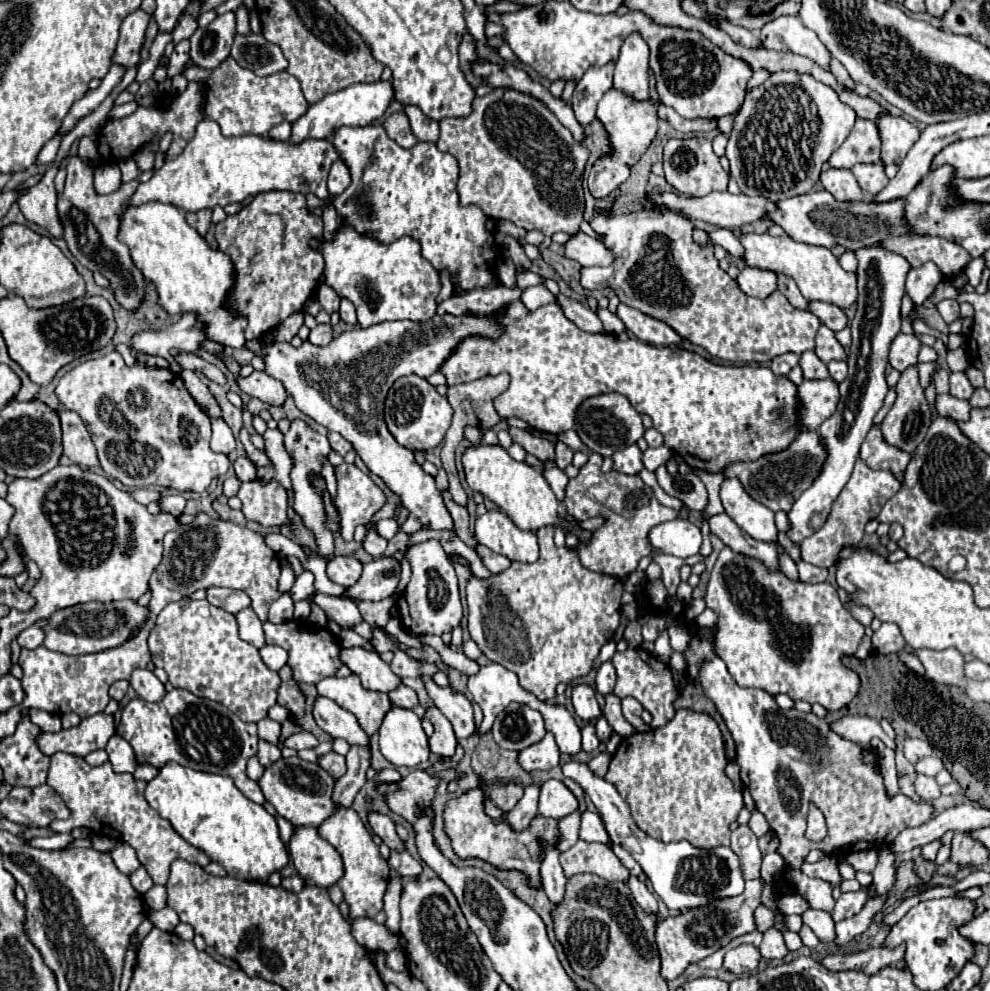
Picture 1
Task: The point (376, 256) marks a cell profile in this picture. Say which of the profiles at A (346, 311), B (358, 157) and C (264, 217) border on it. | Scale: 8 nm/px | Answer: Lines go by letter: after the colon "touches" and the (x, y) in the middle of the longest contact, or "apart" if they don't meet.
A: touches (354, 308)
B: touches (393, 242)
C: touches (319, 251)

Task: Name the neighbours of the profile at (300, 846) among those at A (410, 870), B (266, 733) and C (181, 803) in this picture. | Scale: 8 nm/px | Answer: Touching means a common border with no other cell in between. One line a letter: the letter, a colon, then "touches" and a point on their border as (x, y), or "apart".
A: apart
B: apart
C: touches (288, 852)

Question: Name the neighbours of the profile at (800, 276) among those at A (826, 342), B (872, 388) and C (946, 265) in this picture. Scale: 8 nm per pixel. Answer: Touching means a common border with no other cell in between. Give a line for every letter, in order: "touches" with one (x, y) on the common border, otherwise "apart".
A: apart
B: touches (857, 288)
C: touches (807, 242)

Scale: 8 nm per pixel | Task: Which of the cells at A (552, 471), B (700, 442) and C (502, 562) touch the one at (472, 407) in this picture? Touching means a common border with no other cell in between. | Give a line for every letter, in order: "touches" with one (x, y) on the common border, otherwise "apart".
A: apart
B: touches (497, 396)
C: apart

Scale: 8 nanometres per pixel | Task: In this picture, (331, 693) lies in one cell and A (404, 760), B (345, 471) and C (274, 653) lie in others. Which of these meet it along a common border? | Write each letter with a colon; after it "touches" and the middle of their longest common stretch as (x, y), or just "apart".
A: touches (383, 718)
B: apart
C: apart

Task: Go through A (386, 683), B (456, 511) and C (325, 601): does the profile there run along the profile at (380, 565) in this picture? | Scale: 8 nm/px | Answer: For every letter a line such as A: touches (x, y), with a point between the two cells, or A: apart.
A: apart
B: apart
C: touches (348, 598)

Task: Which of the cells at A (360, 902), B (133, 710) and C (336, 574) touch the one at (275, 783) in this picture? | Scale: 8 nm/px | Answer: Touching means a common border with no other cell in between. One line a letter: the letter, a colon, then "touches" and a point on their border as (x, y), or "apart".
A: touches (328, 817)
B: touches (261, 791)
C: apart

